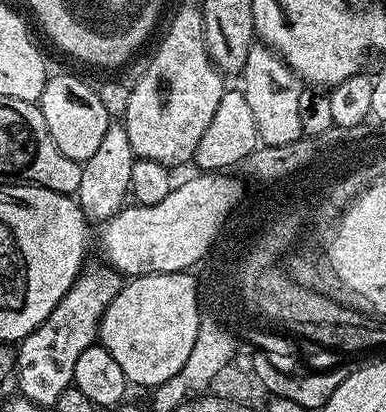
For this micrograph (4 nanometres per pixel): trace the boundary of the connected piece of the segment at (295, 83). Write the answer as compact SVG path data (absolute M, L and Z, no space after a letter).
M254 43L247 55L245 69L239 74L239 81L242 81L240 84L251 106L251 113L255 115L257 136L262 146L295 143L303 137L299 117L303 82L285 64L281 54L264 43Z

